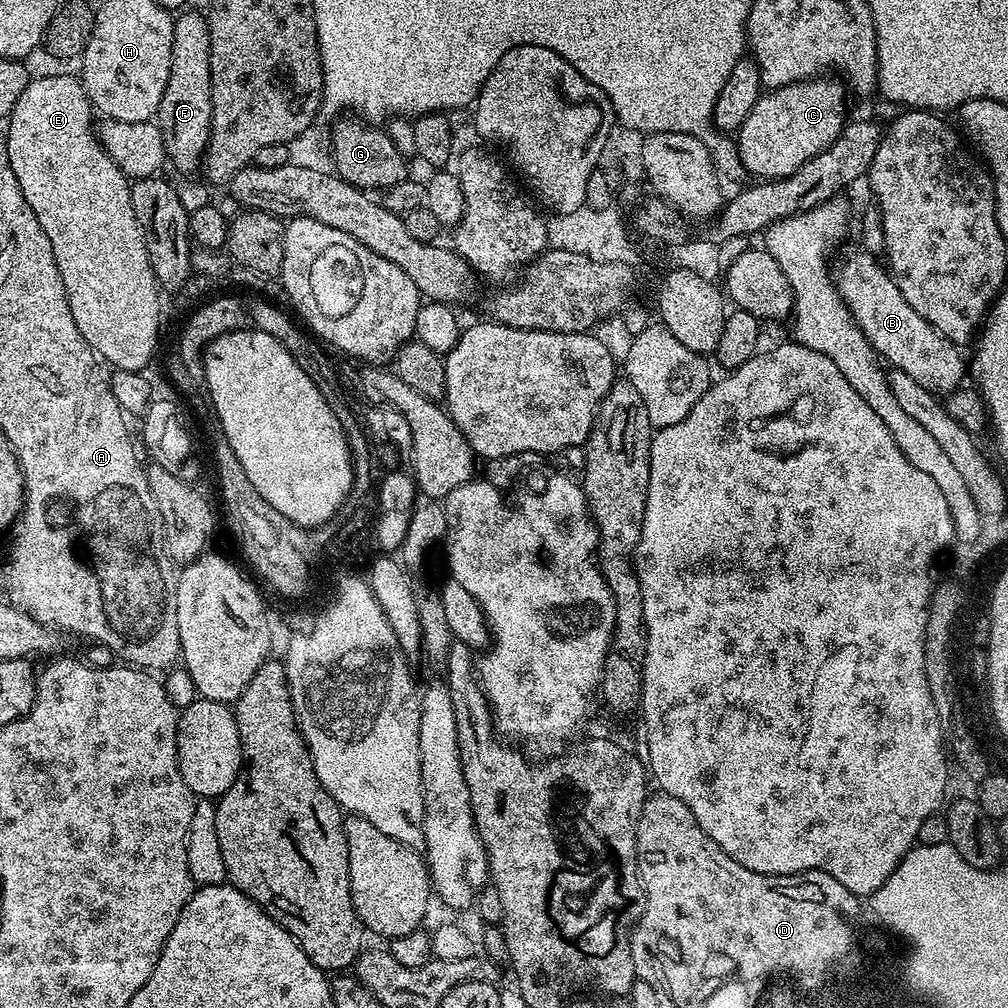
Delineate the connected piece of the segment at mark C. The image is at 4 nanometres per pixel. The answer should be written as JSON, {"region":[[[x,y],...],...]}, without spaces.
{"region":[[[822,75],[810,80],[799,80],[781,88],[765,91],[758,98],[758,102],[754,102],[754,110],[750,110],[746,122],[742,122],[740,131],[734,136],[740,161],[749,177],[771,182],[780,180],[783,176],[794,174],[803,164],[810,162],[810,158],[826,151],[842,134],[844,125],[849,119],[848,100],[844,97],[846,88],[839,79],[836,79],[837,81],[828,79],[836,78]]]}

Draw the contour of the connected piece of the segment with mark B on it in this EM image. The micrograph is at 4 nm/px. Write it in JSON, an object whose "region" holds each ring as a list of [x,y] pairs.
{"region":[[[856,250],[844,260],[840,276],[835,277],[836,288],[846,302],[850,314],[858,322],[862,334],[885,365],[902,370],[902,374],[914,378],[918,386],[937,394],[947,394],[961,387],[964,380],[964,356],[961,345],[955,344],[946,334],[934,330],[898,290],[889,269],[880,264],[875,255],[867,250]]]}

